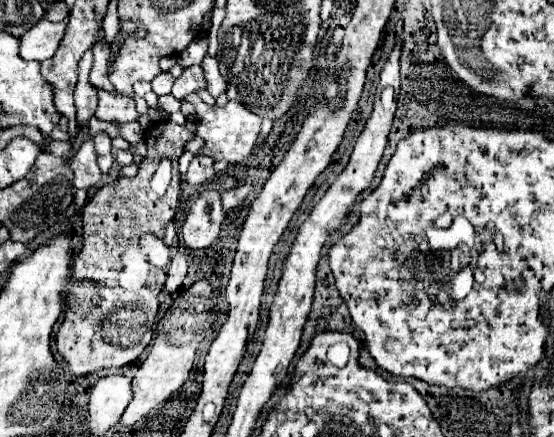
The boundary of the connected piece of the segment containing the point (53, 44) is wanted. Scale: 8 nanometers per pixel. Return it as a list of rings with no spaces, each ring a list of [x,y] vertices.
[[[42,18],[38,24],[34,24],[26,34],[20,36],[20,58],[22,60],[48,60],[58,50],[58,44],[64,36],[66,22],[50,22]]]

